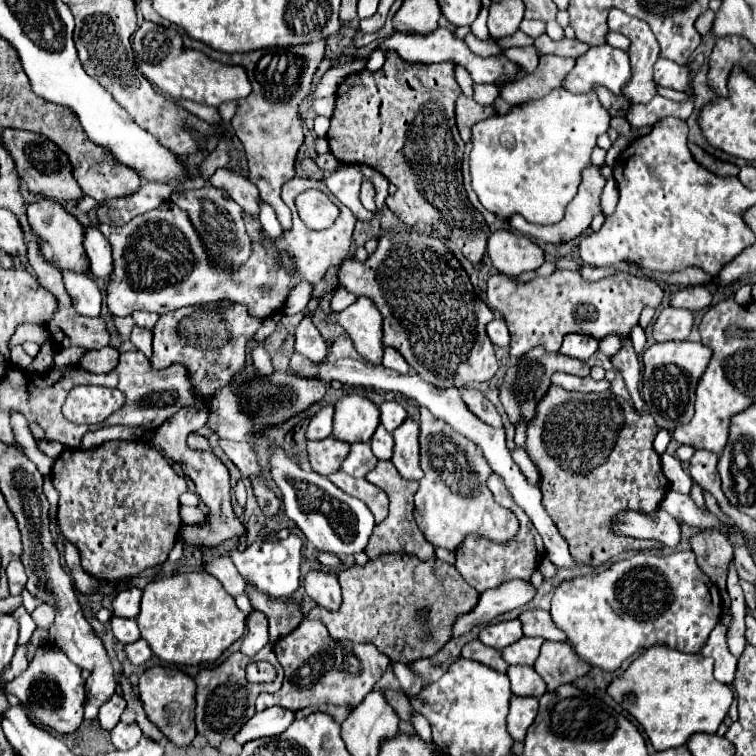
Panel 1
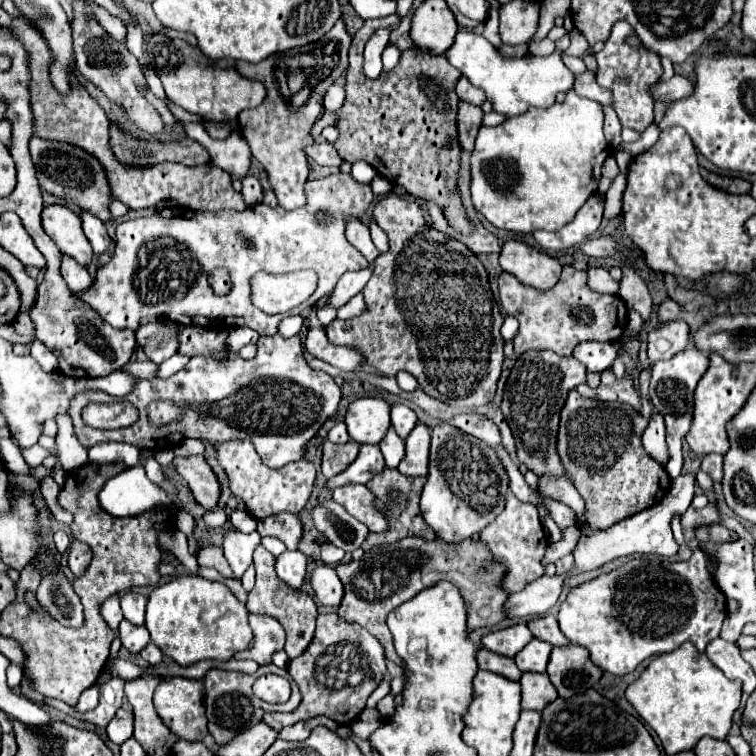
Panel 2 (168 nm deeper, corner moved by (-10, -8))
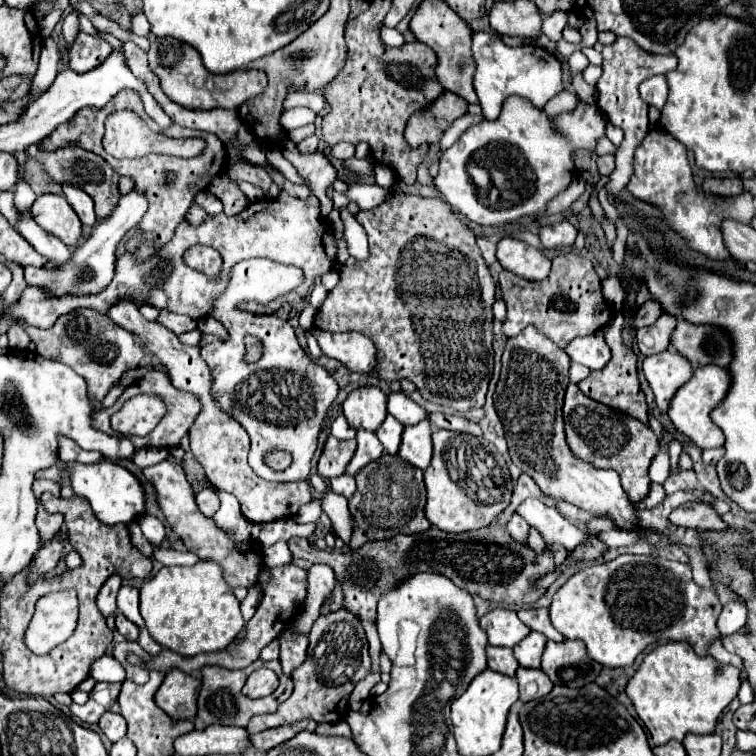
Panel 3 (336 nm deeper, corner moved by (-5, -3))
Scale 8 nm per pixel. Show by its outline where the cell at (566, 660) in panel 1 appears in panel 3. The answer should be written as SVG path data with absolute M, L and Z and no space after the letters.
M553 640L547 642L543 654L543 672L553 684L581 688L595 682L601 668L601 664L587 656L581 640L563 640L559 644Z

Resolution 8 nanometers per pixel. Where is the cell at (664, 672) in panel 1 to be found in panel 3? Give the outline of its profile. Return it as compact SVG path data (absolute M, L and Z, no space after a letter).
M667 642L663 646L657 646L653 652L649 652L643 658L639 670L627 682L625 692L631 698L637 716L647 726L653 742L665 744L669 740L681 742L685 738L685 734L689 734L689 732L693 732L693 734L711 734L714 732L721 712L737 696L739 686L741 686L741 678L739 678L737 668L719 664L711 656L695 654L695 650L687 642Z

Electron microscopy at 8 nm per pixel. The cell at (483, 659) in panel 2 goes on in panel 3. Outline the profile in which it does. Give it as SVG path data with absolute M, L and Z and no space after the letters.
M487 646L487 666L505 676L513 676L519 668L511 648L495 648L495 646Z

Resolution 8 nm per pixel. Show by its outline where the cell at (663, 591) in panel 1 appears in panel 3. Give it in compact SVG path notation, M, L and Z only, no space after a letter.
M623 554L611 562L589 566L573 574L555 592L549 610L551 610L551 624L567 640L575 640L575 638L583 640L587 646L587 654L595 662L607 668L623 668L623 666L631 666L637 654L641 654L649 644L657 642L661 630L663 630L663 642L685 640L695 648L697 654L707 654L707 644L719 636L715 622L721 612L721 602L713 592L703 590L693 582L689 564L671 562L653 556Z

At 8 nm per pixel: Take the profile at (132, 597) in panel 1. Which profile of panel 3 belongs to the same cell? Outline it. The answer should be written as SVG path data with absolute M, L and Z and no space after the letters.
M121 586L119 594L117 594L117 608L125 618L135 622L139 628L145 626L145 622L143 622L143 618L139 614L139 590L137 588Z

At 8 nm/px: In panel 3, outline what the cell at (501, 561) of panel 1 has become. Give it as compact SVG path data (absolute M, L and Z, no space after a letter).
M513 512L511 520L509 520L509 524L507 524L507 532L511 534L511 538L515 538L515 540L521 542L521 544L527 544L529 530L531 530L531 526L529 526L517 512Z

